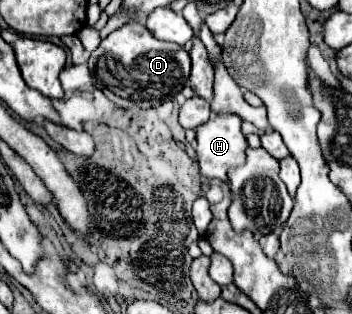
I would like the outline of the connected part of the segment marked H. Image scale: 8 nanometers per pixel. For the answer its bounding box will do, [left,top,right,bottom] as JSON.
[196,113,248,181]

